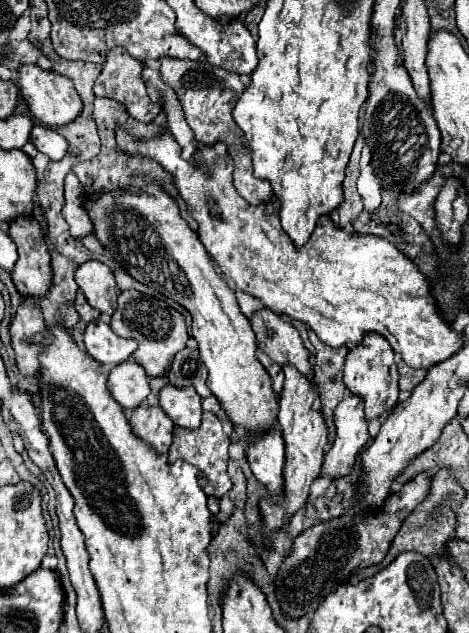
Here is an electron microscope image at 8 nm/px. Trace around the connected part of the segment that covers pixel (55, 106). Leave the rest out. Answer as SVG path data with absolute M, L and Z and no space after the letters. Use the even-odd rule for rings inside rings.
M24 65L16 73L18 73L16 83L18 83L20 95L26 101L32 117L38 119L42 125L60 127L60 125L66 125L66 123L74 121L80 115L82 101L80 101L76 89L74 89L74 83L68 77L56 75L56 71L40 69L38 65Z

